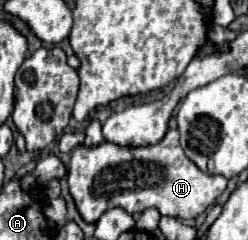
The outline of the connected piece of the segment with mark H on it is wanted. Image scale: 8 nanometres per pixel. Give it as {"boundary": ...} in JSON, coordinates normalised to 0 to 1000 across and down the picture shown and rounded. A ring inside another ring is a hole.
{"boundary":[[[681,538],[641,596],[593,613],[480,613],[440,588],[383,613],[319,604],[286,638],[270,754],[302,863],[351,929],[391,929],[399,904],[456,863],[488,863],[520,896],[625,863],[649,896],[786,913],[859,854],[915,779],[899,729],[819,721],[786,679],[762,679],[722,613],[714,538]]]}

